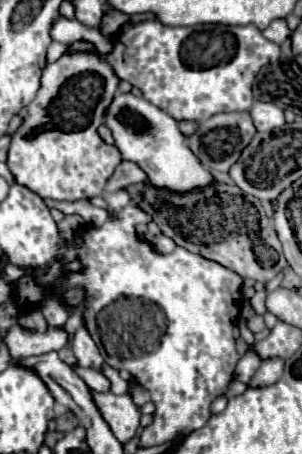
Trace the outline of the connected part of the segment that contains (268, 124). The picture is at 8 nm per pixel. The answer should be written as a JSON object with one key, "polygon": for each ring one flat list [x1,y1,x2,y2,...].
{"polygon":[[254,102,254,106,250,108,250,116,260,132,272,132,278,126,286,124,284,112,270,102]]}

